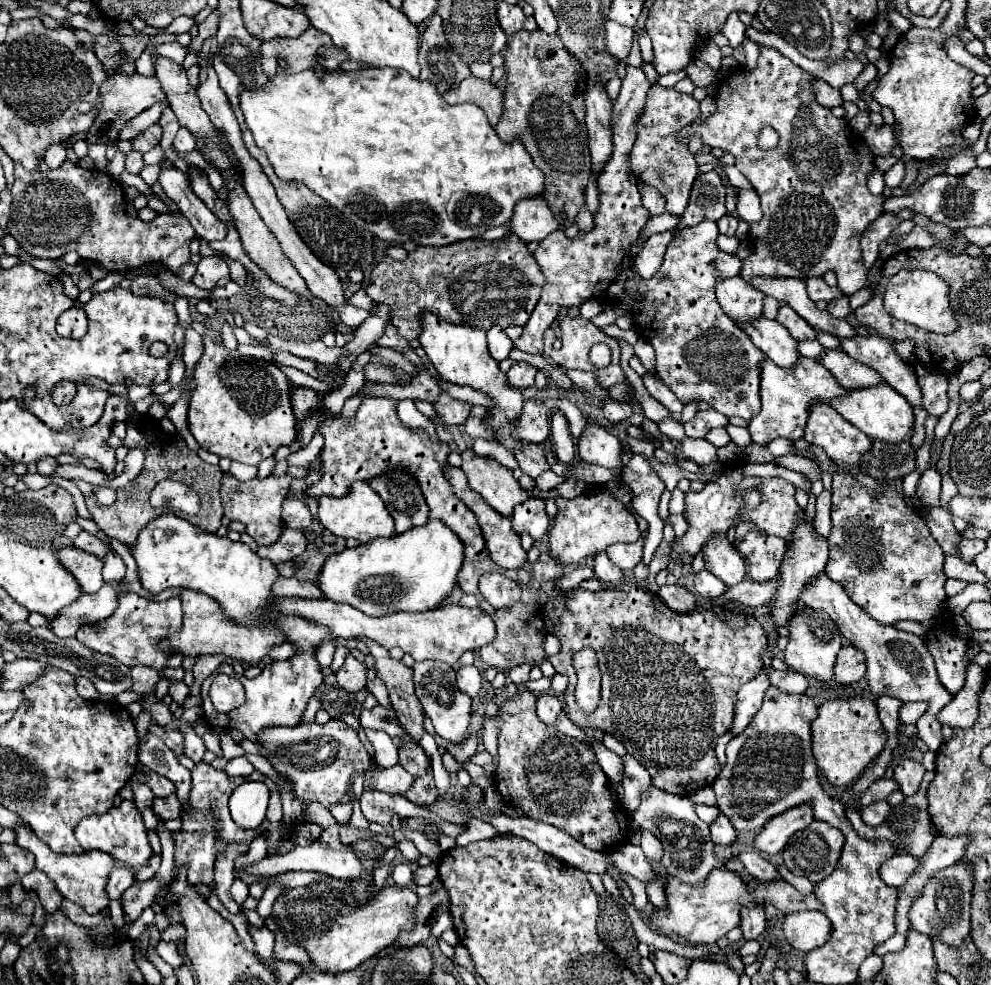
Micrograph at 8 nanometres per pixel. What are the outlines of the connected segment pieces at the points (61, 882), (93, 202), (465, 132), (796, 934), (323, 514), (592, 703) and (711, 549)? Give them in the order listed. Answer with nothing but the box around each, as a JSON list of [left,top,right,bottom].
[[15,827,115,915],[7,161,195,273],[241,63,545,245],[783,911,831,953],[319,481,395,543],[573,647,601,715],[703,539,747,587]]

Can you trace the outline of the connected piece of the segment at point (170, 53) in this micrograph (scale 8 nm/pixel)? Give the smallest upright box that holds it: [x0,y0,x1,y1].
[157,41,187,63]

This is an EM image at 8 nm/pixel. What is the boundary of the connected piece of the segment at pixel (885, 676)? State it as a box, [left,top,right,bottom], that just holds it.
[799,573,953,751]

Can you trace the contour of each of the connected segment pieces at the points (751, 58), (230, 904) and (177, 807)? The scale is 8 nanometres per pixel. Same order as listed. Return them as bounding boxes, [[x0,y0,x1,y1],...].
[[742,36,760,69],[215,844,249,913],[153,795,181,819]]

